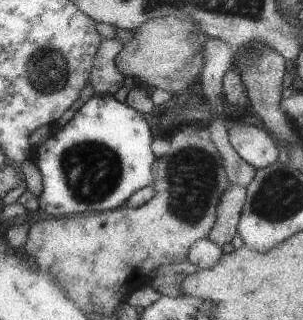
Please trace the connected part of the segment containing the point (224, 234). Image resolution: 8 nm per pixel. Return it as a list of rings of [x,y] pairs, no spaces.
[[[229,181],[227,191],[219,201],[218,218],[213,231],[208,238],[217,243],[219,247],[227,243],[238,234],[238,225],[241,214],[248,199],[248,189],[243,185],[235,185]]]

